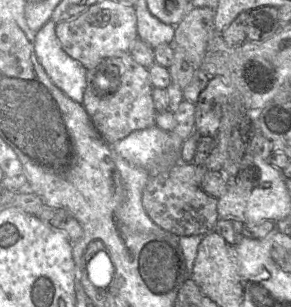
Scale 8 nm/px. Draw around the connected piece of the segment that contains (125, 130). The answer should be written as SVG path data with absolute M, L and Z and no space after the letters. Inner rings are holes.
M115 52L111 57L102 59L95 67L86 70L86 87L82 106L101 138L108 145L112 145L132 131L154 125L157 112L154 109L151 92L152 85L149 80L148 68L138 64L129 52ZM106 66L116 66L118 68L120 86L116 92L99 97L95 93L93 79L99 69Z

